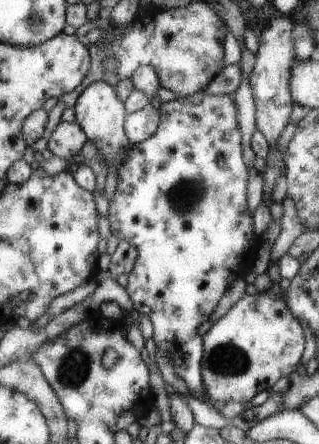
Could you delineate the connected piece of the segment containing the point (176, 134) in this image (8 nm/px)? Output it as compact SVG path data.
M201 89L186 98L161 103L158 111L157 130L149 138L131 145L129 156L117 168L116 186L107 218L112 234L132 244L137 251L124 288L133 303L132 308L149 317L156 348L166 350L175 376L184 380L189 396L192 396L193 392L202 390L204 393L200 361L203 340L195 334L195 330L209 318L229 284L248 271L247 267L256 255L257 240L255 229L251 228L251 216L245 214L248 168L242 159L242 136L237 126L233 92L211 95L206 89Z

